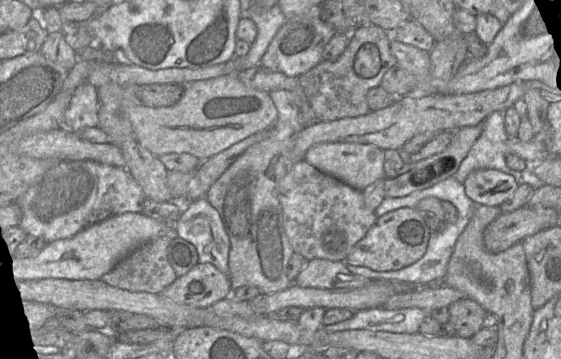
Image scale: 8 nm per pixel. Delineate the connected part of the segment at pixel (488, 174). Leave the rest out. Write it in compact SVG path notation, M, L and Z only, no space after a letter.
M477 169L464 181L465 192L475 203L500 206L521 184L520 171L506 173L497 169Z

